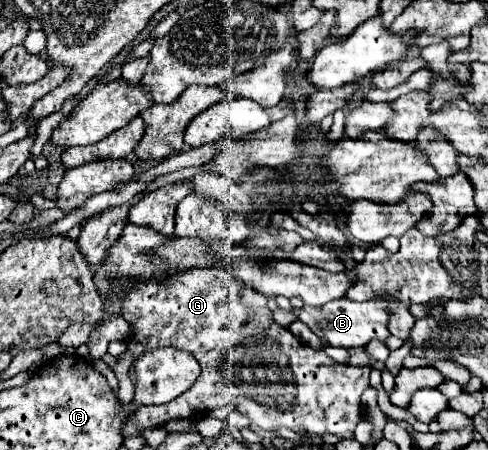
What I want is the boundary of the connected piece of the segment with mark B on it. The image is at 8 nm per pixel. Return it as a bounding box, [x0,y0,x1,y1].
[276,296,390,347]

